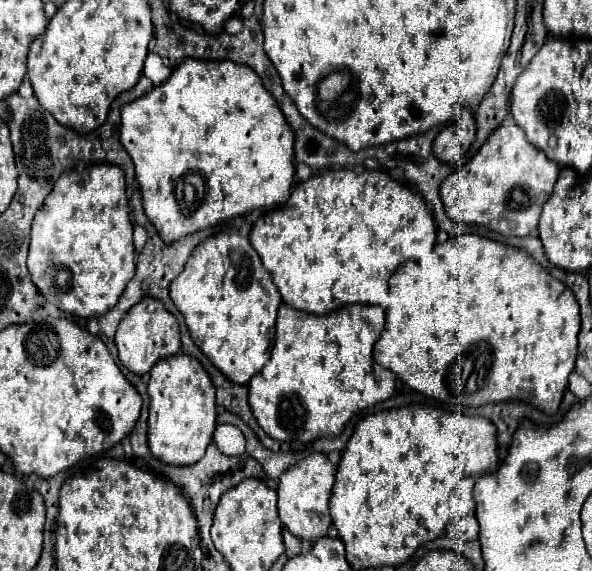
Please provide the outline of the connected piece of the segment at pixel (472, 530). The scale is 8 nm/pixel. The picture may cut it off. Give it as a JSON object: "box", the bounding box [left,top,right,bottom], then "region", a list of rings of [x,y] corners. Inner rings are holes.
{"box":[448,479,478,541],"region":[[[462,479],[458,487],[450,495],[450,525],[448,525],[448,535],[458,541],[474,541],[478,539],[478,521],[476,521],[476,507],[474,507],[474,497],[472,497],[472,487],[474,479]]]}

